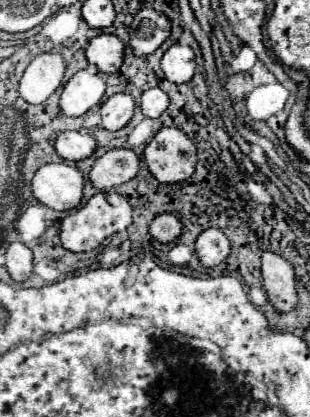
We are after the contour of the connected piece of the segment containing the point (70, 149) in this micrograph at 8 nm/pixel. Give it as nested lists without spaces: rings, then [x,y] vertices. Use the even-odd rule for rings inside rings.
[[[64,131],[56,139],[56,153],[66,161],[80,161],[92,157],[98,143],[96,137],[86,131]]]

